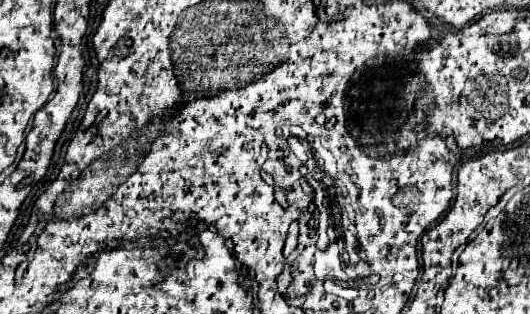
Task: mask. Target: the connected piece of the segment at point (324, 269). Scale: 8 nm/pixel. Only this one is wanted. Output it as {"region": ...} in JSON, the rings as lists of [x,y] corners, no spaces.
{"region":[[[332,243],[333,250],[318,250],[314,257],[314,271],[320,281],[330,279],[346,281],[347,275],[341,268],[341,256],[329,256],[329,254],[340,254],[339,246]]]}

